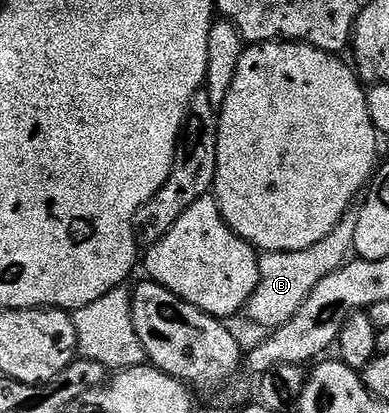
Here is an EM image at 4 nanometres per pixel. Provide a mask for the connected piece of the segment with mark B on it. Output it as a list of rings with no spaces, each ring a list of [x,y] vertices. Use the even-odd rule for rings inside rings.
[[[354,201],[347,209],[347,213],[343,213],[339,225],[335,225],[335,229],[331,229],[331,233],[327,237],[323,237],[323,241],[319,241],[319,245],[302,245],[298,251],[274,249],[262,254],[257,261],[259,265],[259,285],[253,296],[249,298],[247,315],[250,315],[259,326],[269,327],[268,329],[279,328],[287,321],[291,321],[291,317],[295,317],[295,313],[299,313],[299,305],[303,305],[303,301],[307,301],[311,289],[315,289],[315,285],[319,285],[319,281],[323,281],[323,277],[335,273],[350,262],[351,256],[354,254],[355,228],[359,226],[360,212],[361,203]]]

